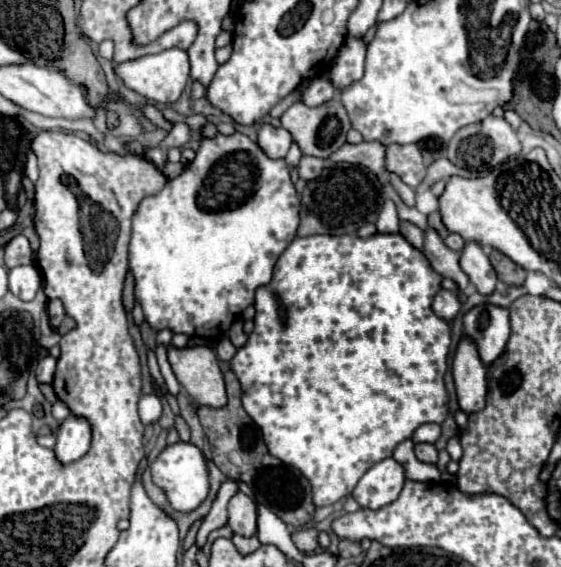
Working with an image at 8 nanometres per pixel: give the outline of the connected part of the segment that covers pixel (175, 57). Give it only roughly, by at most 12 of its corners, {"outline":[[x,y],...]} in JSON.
{"outline":[[169,48],[115,66],[125,86],[173,104],[189,80],[189,56]]}

